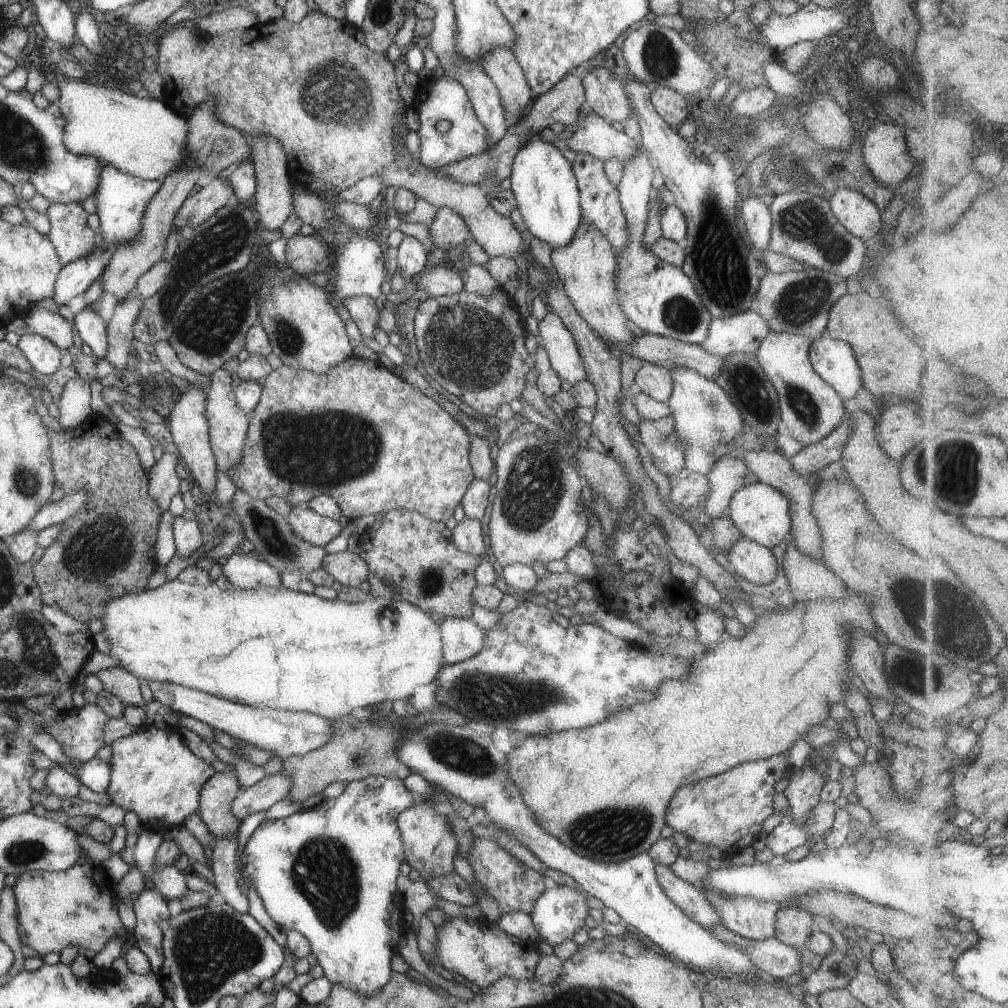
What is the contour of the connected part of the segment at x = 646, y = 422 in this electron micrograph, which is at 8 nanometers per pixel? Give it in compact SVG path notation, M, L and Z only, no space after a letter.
M673 416L642 419L638 430L646 449L651 452L657 469L667 478L685 467L685 452L675 444Z

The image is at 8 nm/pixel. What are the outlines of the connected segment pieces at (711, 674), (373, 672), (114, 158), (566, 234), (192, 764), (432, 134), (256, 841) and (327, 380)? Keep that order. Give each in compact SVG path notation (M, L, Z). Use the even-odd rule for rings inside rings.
M847 588L849 597L847 599L822 599L820 601L806 601L793 604L792 608L779 608L776 611L760 610L759 617L755 620L755 627L748 629L748 632L737 640L736 637L727 635L718 642L714 647L709 648L708 653L701 660L694 661L691 665L690 680L678 682L678 680L668 680L664 682L658 690L658 698L648 704L636 704L636 708L628 708L622 712L612 713L604 721L590 728L582 730L566 730L566 732L552 732L552 736L528 736L526 742L516 748L514 752L510 751L507 756L507 769L512 782L520 789L522 798L528 805L528 808L537 818L537 823L541 824L549 835L555 836L562 844L570 847L576 854L591 858L593 861L601 863L617 863L628 860L633 856L646 852L649 848L660 839L660 832L666 826L666 809L670 798L674 792L684 786L684 784L694 784L702 778L716 776L720 772L726 772L734 768L740 762L746 760L760 760L766 756L774 756L790 750L795 740L800 736L805 736L811 726L822 724L829 716L830 705L844 702L846 675L842 672L846 670L846 656L848 656L848 624L854 624L854 627L860 627L874 636L874 620L870 616L870 610L865 603L865 597L854 594Z
M177 578L168 580L155 589L135 593L124 593L105 602L101 610L101 620L110 643L109 654L129 673L148 682L174 683L191 689L261 709L280 709L289 711L308 711L329 718L332 721L349 715L354 708L371 708L378 702L388 705L396 700L412 697L414 688L435 680L442 665L442 640L440 625L421 608L393 597L370 596L364 602L349 603L336 600L324 600L314 593L299 593L286 587L260 587L258 589L220 590L216 585L203 587L180 582Z
M53 73L45 76L60 85L60 97L57 102L67 120L63 141L71 153L95 156L104 164L149 181L164 180L185 164L189 119L173 109L164 99L154 99L144 93L132 95L127 91L119 91L117 85L104 87L102 84L90 84L86 80L72 80L64 74L58 77Z
M540 136L530 138L513 158L511 189L527 229L555 249L572 240L583 219L579 188L572 165L563 152Z
M150 728L119 738L110 746L112 772L107 794L112 803L139 814L145 828L149 824L184 824L189 814L199 814L201 788L215 771L188 749L182 733Z
M446 73L440 79L422 81L414 106L420 120L418 134L421 140L421 164L427 169L438 171L452 161L477 155L489 148L487 130L478 120L468 91L452 75ZM440 120L451 122L451 128L446 134L440 134L436 129L436 123Z
M380 775L367 776L366 778L349 782L342 794L335 798L324 798L317 803L303 806L298 812L280 819L266 819L262 821L250 836L244 850L240 855L240 875L247 878L248 883L254 886L258 896L262 899L264 908L268 914L286 931L292 929L301 932L311 944L311 952L315 954L324 976L332 983L353 990L363 997L375 997L380 994L382 987L392 976L390 960L398 953L400 938L407 933L404 926L403 915L406 906L402 900L402 894L397 887L397 878L400 864L405 860L404 847L401 832L397 823L397 816L407 808L410 808L417 800L415 794L406 788L403 780L386 778Z
M346 357L327 373L320 374L306 369L292 368L283 365L272 369L262 382L263 389L260 400L254 407L252 418L249 420L247 435L241 450L241 459L232 467L227 475L232 478L238 489L249 494L253 499L265 500L269 496L284 498L290 505L307 503L318 495L328 495L340 505L344 516L357 519L368 514L384 514L392 509L408 509L422 513L426 518L435 521L447 521L453 516L456 506L461 503L462 497L470 483L475 479L473 468L469 459L470 435L467 430L448 414L435 400L412 386L381 361L371 361L362 357Z

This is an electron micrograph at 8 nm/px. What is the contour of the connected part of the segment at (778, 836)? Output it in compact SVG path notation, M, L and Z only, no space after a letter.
M783 820L769 834L767 834L766 845L777 860L790 850L794 850L797 846L812 842L802 826L798 826L792 820Z

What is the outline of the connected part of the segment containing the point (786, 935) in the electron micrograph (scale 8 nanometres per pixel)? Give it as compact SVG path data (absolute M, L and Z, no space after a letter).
M781 904L777 910L775 937L788 946L802 950L806 947L812 934L812 923L815 917L808 911Z

